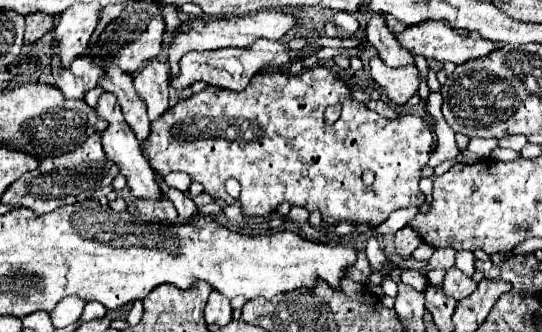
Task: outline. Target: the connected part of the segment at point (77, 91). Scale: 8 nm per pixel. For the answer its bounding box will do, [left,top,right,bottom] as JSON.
[51,55,103,99]

